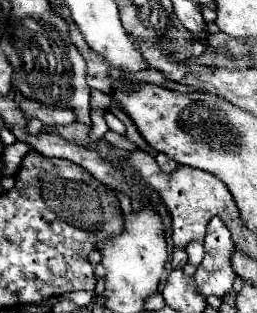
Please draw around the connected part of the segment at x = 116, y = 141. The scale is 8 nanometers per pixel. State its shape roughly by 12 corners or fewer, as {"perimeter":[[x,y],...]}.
{"perimeter":[[112,133],[104,135],[114,147],[124,151],[136,151],[136,147],[128,137]]}

